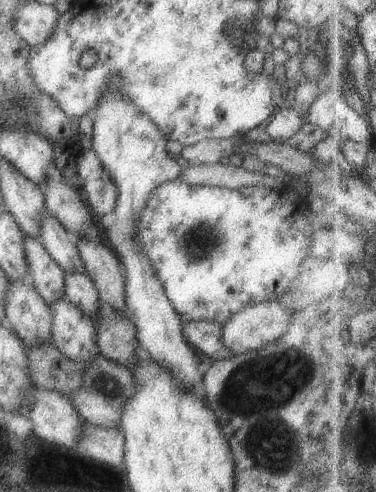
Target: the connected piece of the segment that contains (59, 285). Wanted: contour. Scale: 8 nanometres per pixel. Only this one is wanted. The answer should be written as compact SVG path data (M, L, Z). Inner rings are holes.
M26 236L25 251L29 266L29 281L38 294L51 307L56 301L66 298L65 270L48 254L46 247L36 239Z

